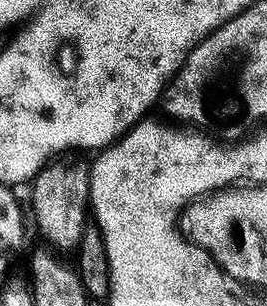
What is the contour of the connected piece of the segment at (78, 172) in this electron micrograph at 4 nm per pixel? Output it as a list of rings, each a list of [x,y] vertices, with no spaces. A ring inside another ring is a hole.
[[[61,163],[55,166],[50,166],[34,180],[35,223],[39,226],[44,241],[48,243],[48,248],[56,252],[74,252],[83,239],[83,228],[89,221],[91,176],[88,168],[79,163]]]

